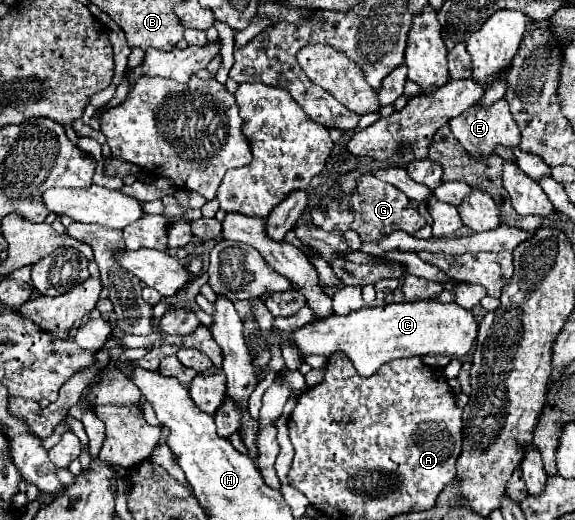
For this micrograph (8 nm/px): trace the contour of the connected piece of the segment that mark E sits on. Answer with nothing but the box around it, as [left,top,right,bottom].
[450,98,520,158]

